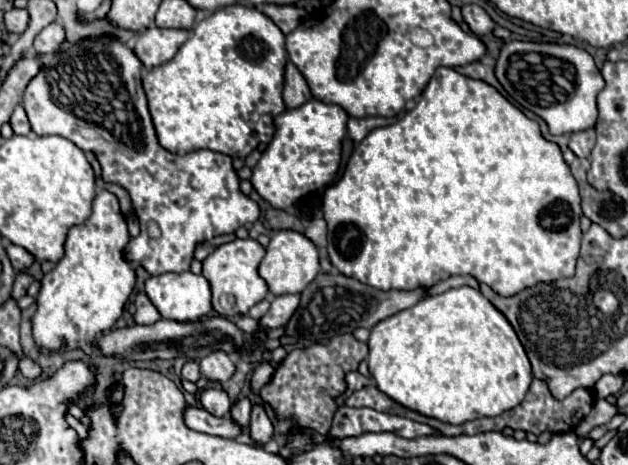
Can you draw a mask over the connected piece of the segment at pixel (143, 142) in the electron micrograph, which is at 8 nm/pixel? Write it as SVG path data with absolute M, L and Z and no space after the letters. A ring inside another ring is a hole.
M97 35L97 37L87 37L87 39L81 39L77 43L69 43L63 47L63 51L59 51L59 55L55 57L47 57L47 61L43 63L41 71L31 79L31 83L27 85L25 89L25 97L23 97L23 107L27 111L27 117L31 121L31 129L37 133L37 135L59 135L59 137L65 137L69 141L73 141L79 149L83 151L91 151L95 153L95 157L99 159L101 163L101 177L105 183L115 183L115 185L121 185L123 189L129 191L129 197L133 199L131 205L135 209L135 215L139 219L139 227L141 227L141 235L139 237L133 237L129 239L123 255L127 261L131 263L139 263L149 275L161 275L161 273L183 273L191 267L191 261L193 261L193 253L195 253L195 247L203 241L211 241L213 237L217 235L223 235L223 233L235 233L239 227L243 225L253 225L257 219L259 219L259 205L249 199L247 195L241 193L239 189L239 183L241 179L237 177L237 171L233 169L233 159L229 155L223 155L223 153L217 153L217 151L209 151L209 149L199 149L199 151L193 151L193 153L187 153L185 157L177 157L169 151L165 151L161 145L159 145L159 139L157 139L157 133L155 133L155 127L153 127L153 121L149 117L149 109L147 109L147 99L145 99L145 93L143 93L143 87L141 87L141 61L137 59L137 55L133 53L133 49L129 49L125 43L121 43L117 37L105 37L105 35ZM149 223L155 223L159 227L159 233L151 233L149 231Z

